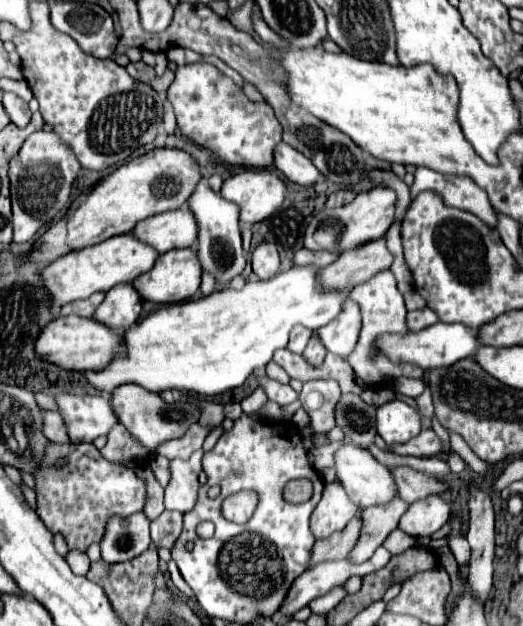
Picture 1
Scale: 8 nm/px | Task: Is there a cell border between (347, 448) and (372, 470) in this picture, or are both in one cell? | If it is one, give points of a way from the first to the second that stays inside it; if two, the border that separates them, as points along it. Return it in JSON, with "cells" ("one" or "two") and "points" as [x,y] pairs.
{"cells":"one","points":[[359,461]]}

